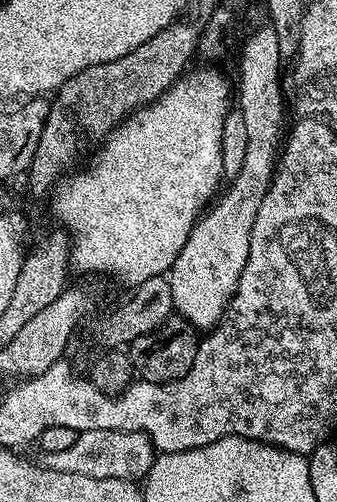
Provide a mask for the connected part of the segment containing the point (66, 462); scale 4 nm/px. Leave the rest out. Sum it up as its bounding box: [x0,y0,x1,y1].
[41,429,156,481]

